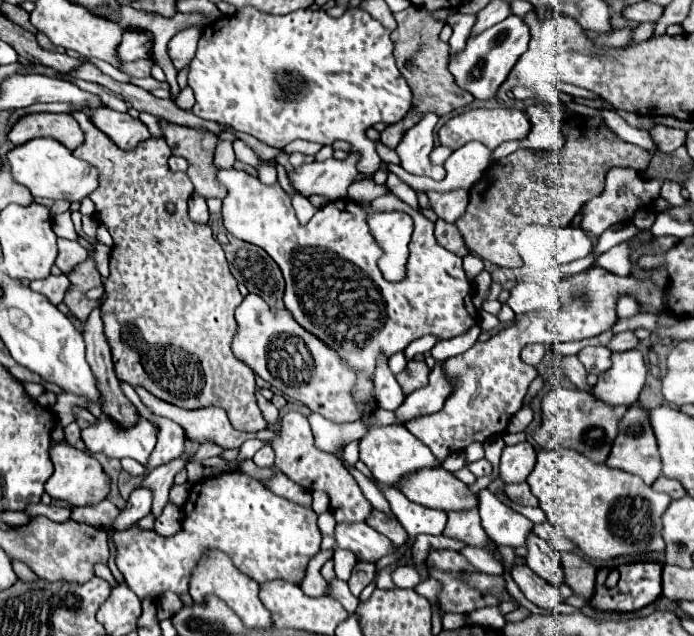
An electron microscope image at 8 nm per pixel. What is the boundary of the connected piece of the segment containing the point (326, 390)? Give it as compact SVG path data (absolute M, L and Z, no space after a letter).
M251 293L237 307L235 321L237 333L231 343L233 355L249 365L255 375L283 395L301 401L311 411L335 423L359 419L359 407L351 397L355 373L343 361L339 361L339 355L333 349L329 349L315 335L307 333L287 309L273 309L259 295Z

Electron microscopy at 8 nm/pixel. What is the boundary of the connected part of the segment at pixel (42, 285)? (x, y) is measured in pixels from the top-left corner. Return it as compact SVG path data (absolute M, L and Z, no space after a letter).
M49 275L47 279L39 279L39 281L31 281L29 283L31 291L35 293L41 293L43 297L47 297L51 303L61 303L63 301L63 295L69 287L69 279L65 275Z

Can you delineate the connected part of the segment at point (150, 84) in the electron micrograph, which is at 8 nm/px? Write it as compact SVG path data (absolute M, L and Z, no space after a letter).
M131 77L129 79L129 83L133 83L133 85L137 85L137 87L143 87L143 89L147 89L147 91L151 91L151 89L157 89L157 87L167 87L167 83L159 83L159 81L155 81L153 77L145 77L145 79L135 79L135 77Z

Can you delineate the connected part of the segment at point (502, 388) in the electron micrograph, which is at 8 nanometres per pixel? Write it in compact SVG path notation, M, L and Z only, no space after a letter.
M591 267L579 275L573 275L559 283L561 305L557 309L547 311L545 317L543 313L537 313L537 317L515 317L511 327L499 331L489 341L477 341L463 355L447 359L445 371L457 381L455 393L445 401L441 411L415 417L407 421L405 427L431 449L439 463L455 451L465 451L465 447L475 441L485 443L493 435L503 435L511 417L521 409L529 383L537 377L535 367L521 361L521 349L529 343L557 345L563 341L581 341L601 335L617 321L615 305L621 295L631 295L639 303L649 303L657 307L659 313L665 309L665 289L657 289L653 281L619 277L601 267Z

